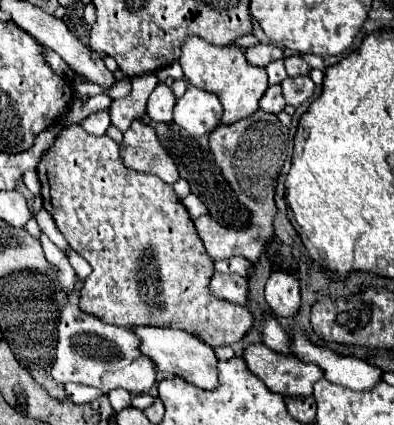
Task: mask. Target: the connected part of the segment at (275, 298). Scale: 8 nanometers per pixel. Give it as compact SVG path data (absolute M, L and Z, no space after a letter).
M279 270L271 272L265 284L265 300L275 316L293 318L301 308L297 278Z

